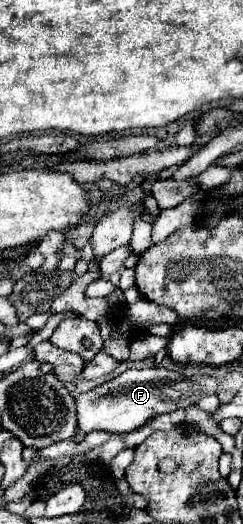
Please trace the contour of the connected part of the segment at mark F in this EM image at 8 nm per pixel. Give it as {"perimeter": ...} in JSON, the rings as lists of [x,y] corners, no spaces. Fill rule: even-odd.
{"perimeter":[[[153,367],[153,369],[127,369],[119,377],[95,387],[93,391],[81,393],[75,399],[77,407],[77,431],[71,437],[73,443],[81,443],[83,437],[91,431],[109,431],[109,433],[127,433],[143,423],[147,423],[153,415],[171,413],[175,409],[185,409],[191,403],[201,399],[207,393],[217,393],[217,381],[207,375],[185,375],[181,371]]]}

